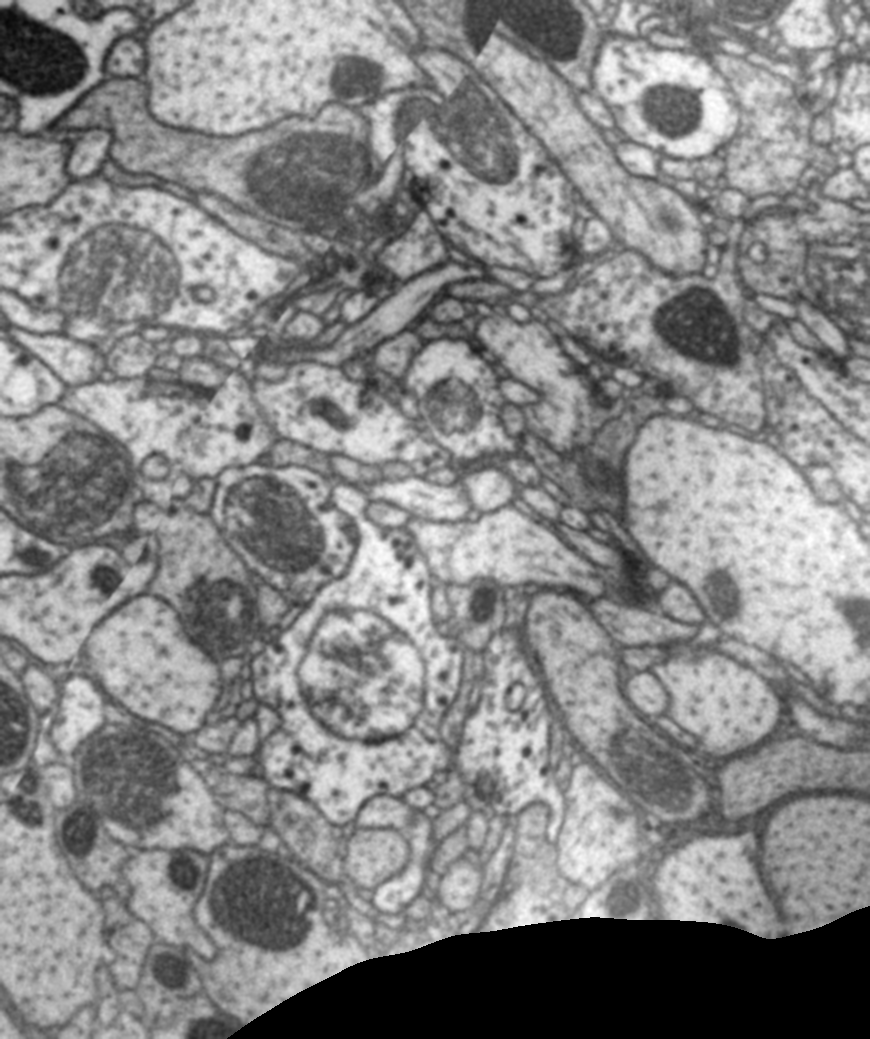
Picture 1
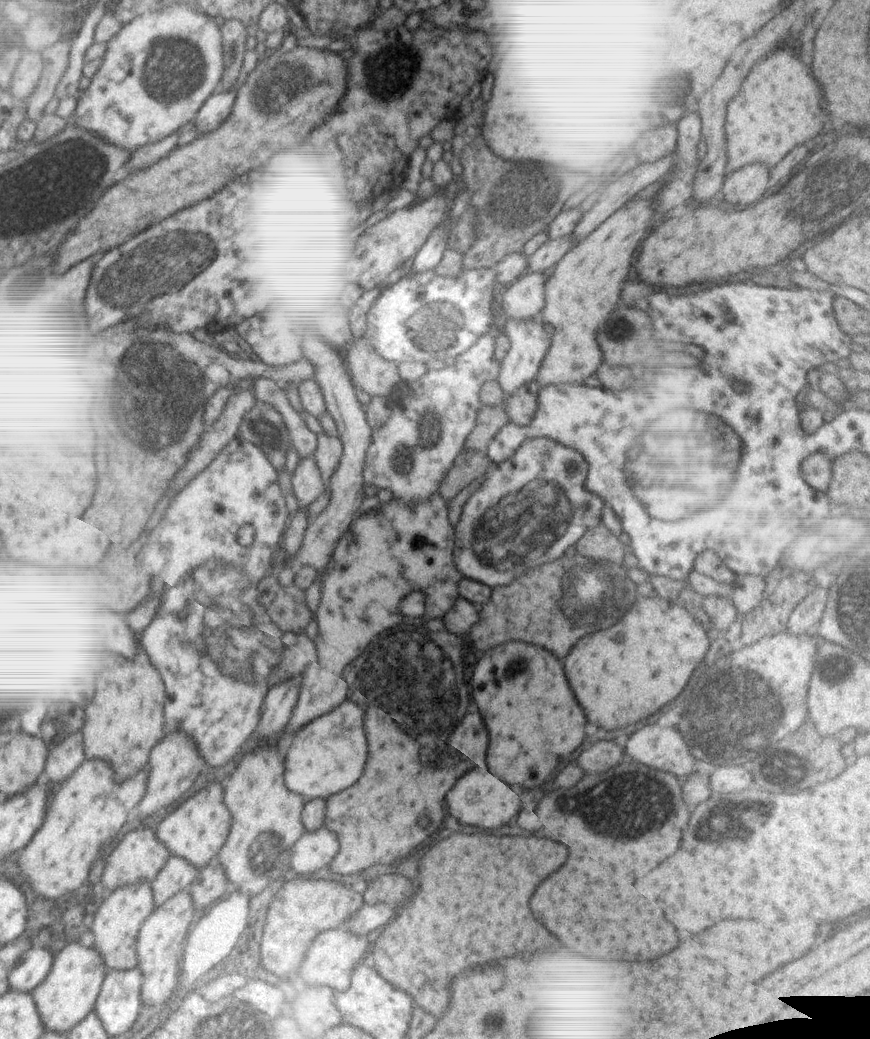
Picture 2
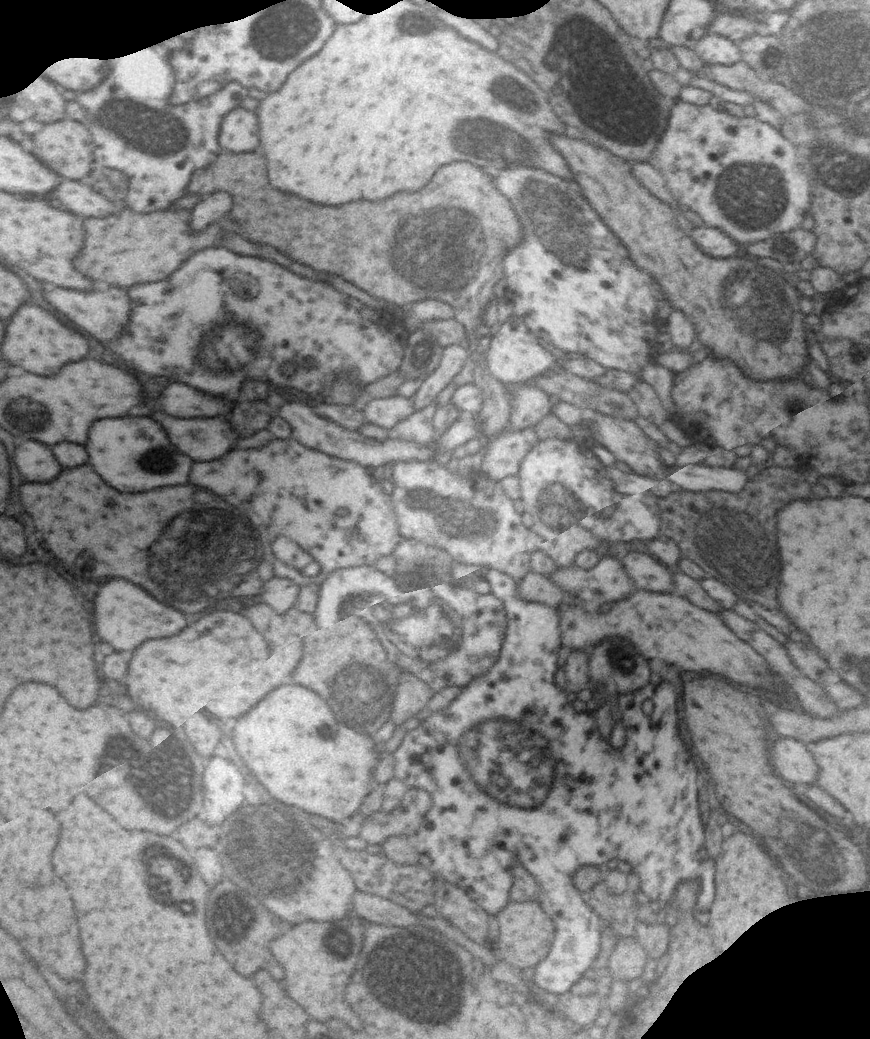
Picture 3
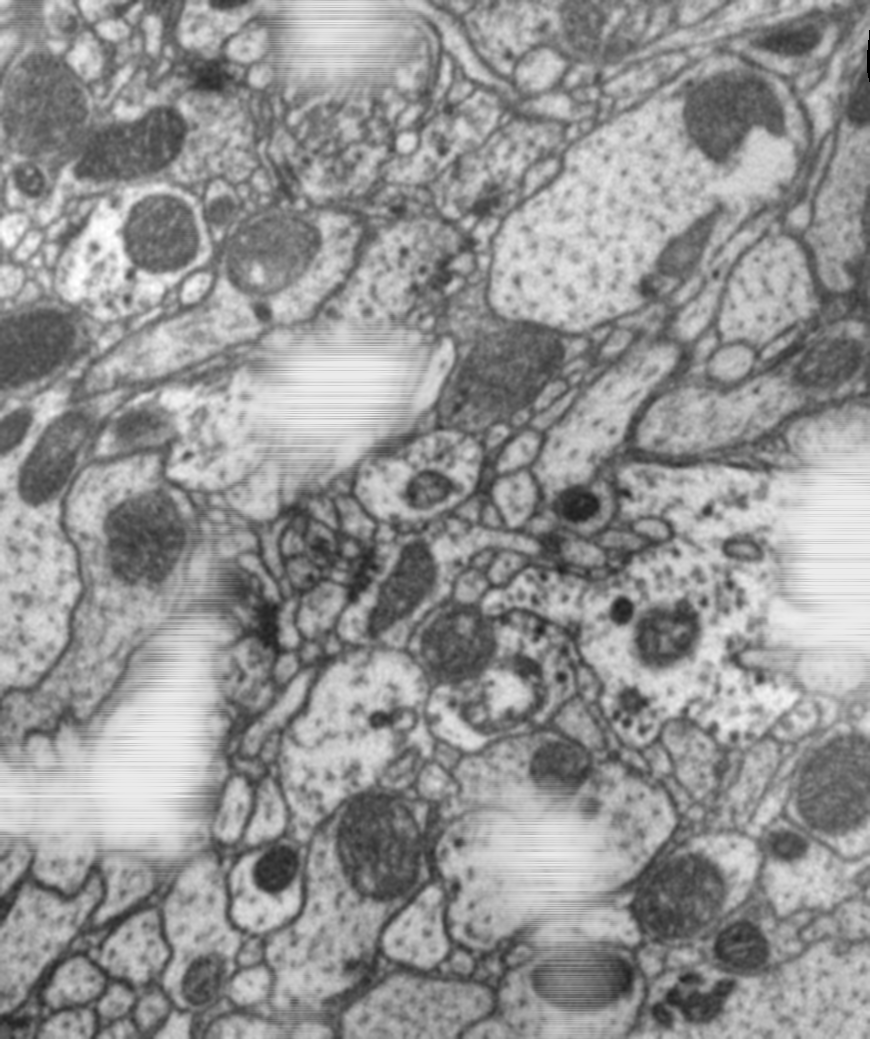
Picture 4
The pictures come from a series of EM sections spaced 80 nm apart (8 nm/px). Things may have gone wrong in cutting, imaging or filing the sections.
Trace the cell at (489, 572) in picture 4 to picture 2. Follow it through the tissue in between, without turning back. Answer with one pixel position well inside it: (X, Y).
(521, 406)

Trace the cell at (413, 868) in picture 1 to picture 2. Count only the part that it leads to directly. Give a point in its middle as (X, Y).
(731, 426)

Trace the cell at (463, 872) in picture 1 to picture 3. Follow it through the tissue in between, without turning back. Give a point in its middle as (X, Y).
(627, 959)

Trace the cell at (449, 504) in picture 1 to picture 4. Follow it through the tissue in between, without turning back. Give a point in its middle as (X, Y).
(516, 494)

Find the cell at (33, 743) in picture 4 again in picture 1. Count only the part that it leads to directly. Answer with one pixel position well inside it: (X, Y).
(87, 156)

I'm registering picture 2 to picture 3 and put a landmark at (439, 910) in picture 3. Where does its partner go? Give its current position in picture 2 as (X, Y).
(818, 561)

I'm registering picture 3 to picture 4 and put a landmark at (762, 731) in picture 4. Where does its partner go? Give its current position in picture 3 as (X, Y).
(447, 881)

